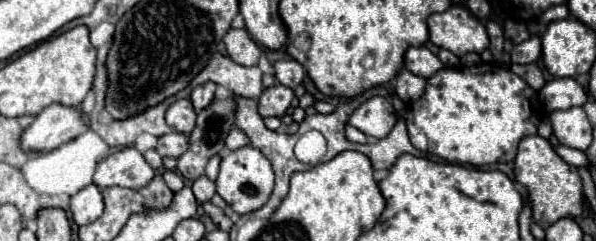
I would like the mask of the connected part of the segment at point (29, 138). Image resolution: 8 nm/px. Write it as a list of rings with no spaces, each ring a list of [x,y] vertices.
[[[52,104],[42,110],[22,132],[20,148],[24,152],[50,152],[60,144],[70,142],[70,138],[82,134],[82,130],[86,130],[86,126],[82,126],[82,116],[78,114],[78,108]]]

